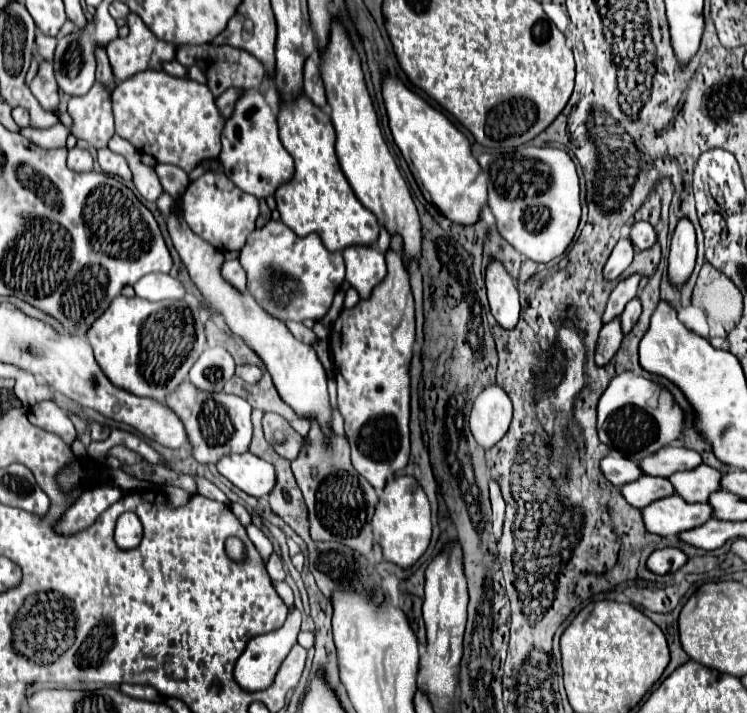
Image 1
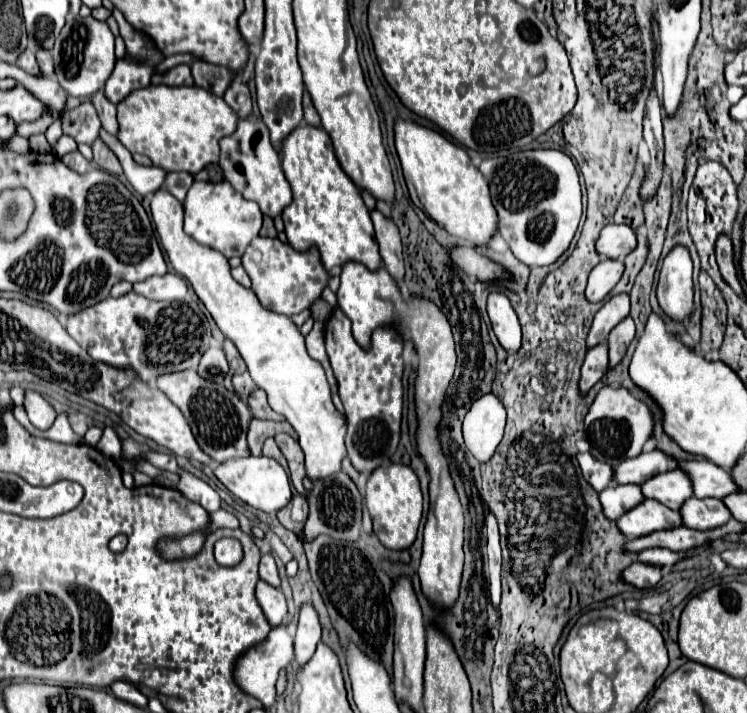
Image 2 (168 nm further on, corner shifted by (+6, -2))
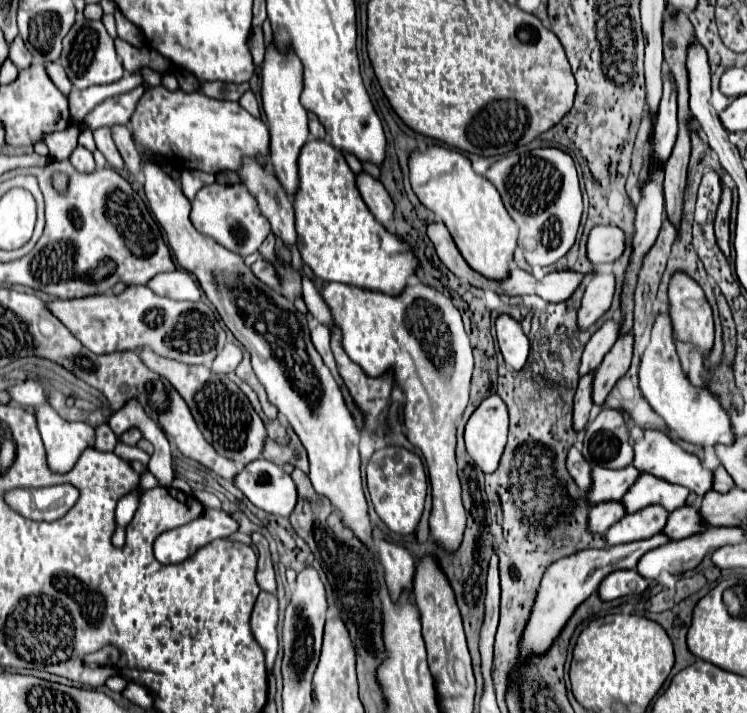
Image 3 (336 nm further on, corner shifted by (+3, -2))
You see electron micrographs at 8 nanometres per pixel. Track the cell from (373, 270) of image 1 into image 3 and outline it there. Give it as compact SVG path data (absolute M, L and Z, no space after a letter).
M330 282L322 296L332 310L334 324L344 332L342 348L350 360L362 366L368 376L380 376L392 368L396 384L404 388L406 438L422 452L432 486L430 538L448 554L458 552L466 530L466 510L454 458L456 424L468 404L474 368L460 312L444 294L426 284L406 286L398 296L390 296Z

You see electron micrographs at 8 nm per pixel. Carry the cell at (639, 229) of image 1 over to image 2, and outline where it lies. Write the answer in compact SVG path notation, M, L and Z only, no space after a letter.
M607 224L595 242L597 254L611 260L621 260L637 246L635 232L625 224Z

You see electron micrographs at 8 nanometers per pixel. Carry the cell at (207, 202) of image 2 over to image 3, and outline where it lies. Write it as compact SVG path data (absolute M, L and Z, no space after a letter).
M210 184L200 188L196 198L192 200L190 220L196 230L204 232L204 236L212 236L212 240L240 256L254 254L264 242L264 238L270 234L270 222L262 216L256 200L248 194L248 190L242 184Z

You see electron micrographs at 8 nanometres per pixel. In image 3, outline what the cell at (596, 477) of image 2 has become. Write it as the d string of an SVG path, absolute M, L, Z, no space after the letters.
M570 448L566 466L568 466L570 476L576 480L576 484L578 484L584 492L588 492L588 488L592 488L592 468L590 468L588 460L584 460L582 452L576 450L576 448Z

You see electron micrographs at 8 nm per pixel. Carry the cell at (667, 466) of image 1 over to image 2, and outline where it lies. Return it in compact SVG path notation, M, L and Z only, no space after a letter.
M661 450L643 452L633 460L623 460L617 468L613 468L613 484L643 484L647 478L657 472L667 472L677 468L675 458Z

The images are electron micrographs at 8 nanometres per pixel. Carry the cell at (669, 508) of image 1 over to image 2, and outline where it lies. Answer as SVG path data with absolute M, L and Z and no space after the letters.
M643 500L633 510L629 510L625 516L617 520L617 528L627 538L641 538L649 532L667 530L681 526L679 512L665 508L657 500Z

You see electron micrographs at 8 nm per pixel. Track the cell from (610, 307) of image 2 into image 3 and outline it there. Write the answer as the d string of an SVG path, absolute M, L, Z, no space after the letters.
M620 316L606 320L588 340L584 354L582 354L582 366L580 366L580 376L598 368L602 358L606 356L606 352L612 348L612 344L618 340L620 336Z

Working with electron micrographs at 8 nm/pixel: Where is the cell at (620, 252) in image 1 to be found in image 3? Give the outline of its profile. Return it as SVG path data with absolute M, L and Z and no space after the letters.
M596 272L582 296L582 306L578 310L578 324L582 330L590 328L612 304L616 278L612 272Z

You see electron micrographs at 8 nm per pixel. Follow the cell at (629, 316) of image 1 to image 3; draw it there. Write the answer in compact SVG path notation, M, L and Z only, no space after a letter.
M628 332L628 336L620 336L616 340L616 344L610 348L610 352L604 356L600 368L596 370L594 384L592 384L594 404L602 406L604 398L608 396L608 392L612 390L612 386L616 384L616 380L620 376L624 376L626 370L630 368L632 344L634 344L634 334Z

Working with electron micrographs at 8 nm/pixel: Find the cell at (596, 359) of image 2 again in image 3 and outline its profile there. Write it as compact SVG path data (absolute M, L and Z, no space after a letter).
M588 372L588 376L582 376L578 390L576 390L576 398L574 398L574 428L576 430L584 428L588 414L594 406L592 394L590 394L592 392L592 376L594 376L594 372Z

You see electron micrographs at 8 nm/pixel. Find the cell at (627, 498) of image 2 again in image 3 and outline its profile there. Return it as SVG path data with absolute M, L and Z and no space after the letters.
M612 500L612 502L604 502L604 504L594 504L590 514L588 514L588 524L592 532L604 534L612 524L616 524L622 516L624 516L624 504Z

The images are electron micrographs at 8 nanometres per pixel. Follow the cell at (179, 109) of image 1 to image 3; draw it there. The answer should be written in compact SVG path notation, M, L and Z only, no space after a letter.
M152 86L144 92L140 98L140 104L136 106L136 112L130 120L134 142L142 148L152 150L154 154L160 154L166 160L172 160L174 164L180 162L180 168L188 170L202 170L208 174L216 174L220 170L238 170L244 156L258 156L258 160L266 160L268 156L268 126L260 118L252 118L238 102L228 100L214 100L208 98L204 92L170 92L164 86Z

